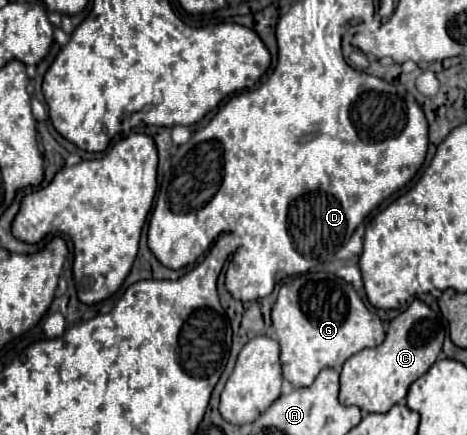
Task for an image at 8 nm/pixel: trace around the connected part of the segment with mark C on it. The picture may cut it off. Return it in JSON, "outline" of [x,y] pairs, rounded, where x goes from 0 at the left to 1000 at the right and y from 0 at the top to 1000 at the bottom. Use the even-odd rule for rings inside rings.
{"outline":[[[887,687],[882,701],[835,738],[827,779],[792,802],[758,811],[728,853],[728,926],[762,931],[784,949],[827,949],[839,931],[865,922],[882,876],[904,867],[946,807],[951,743],[908,692]]]}

